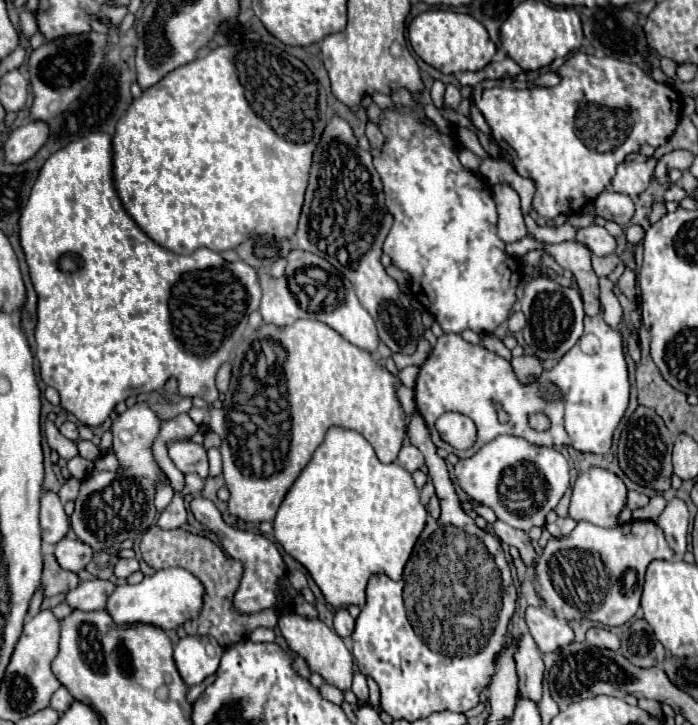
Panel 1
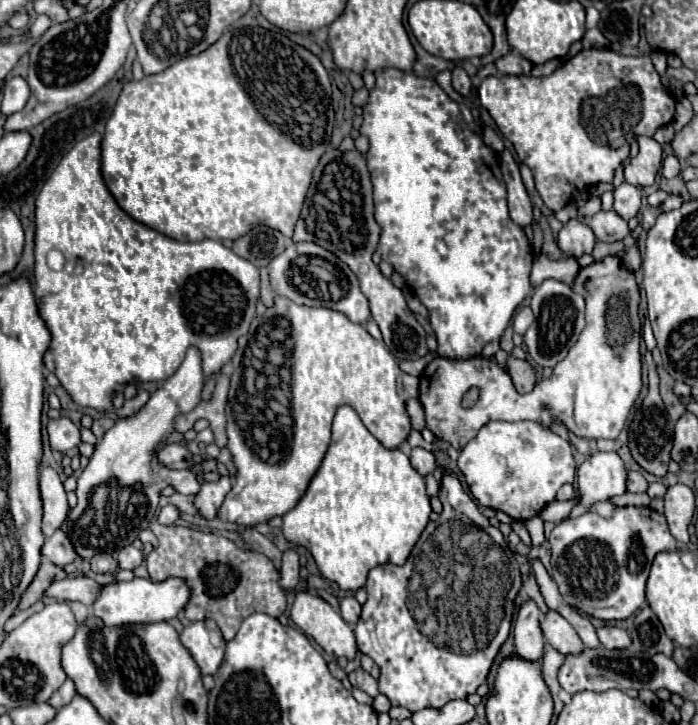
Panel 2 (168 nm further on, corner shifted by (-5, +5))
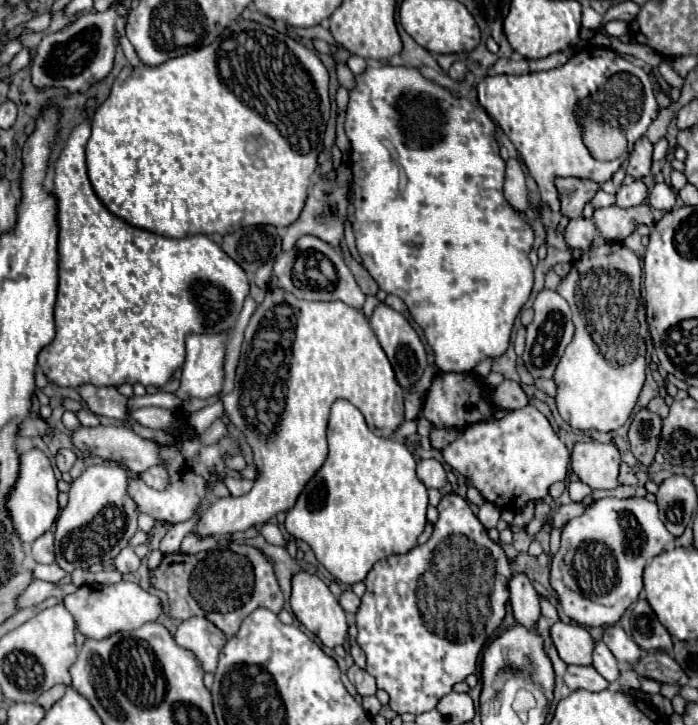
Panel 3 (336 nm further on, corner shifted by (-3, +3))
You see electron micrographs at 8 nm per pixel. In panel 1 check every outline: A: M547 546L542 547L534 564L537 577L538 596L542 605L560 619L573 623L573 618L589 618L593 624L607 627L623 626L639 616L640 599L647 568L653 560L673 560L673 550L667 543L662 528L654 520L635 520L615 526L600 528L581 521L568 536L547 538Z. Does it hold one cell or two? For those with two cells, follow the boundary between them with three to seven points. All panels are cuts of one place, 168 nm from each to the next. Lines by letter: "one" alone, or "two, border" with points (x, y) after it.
A: one

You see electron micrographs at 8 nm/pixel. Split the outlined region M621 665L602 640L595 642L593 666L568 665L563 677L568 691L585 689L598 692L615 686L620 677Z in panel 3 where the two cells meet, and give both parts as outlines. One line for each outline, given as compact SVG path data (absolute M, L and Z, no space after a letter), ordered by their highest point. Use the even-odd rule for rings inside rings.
M602 640L595 642L593 649L593 667L608 681L610 686L615 686L620 677L621 665L614 658L607 645Z
M568 665L563 677L564 684L568 691L576 691L577 689L585 689L590 692L598 692L611 687L600 676L600 673L593 666Z

